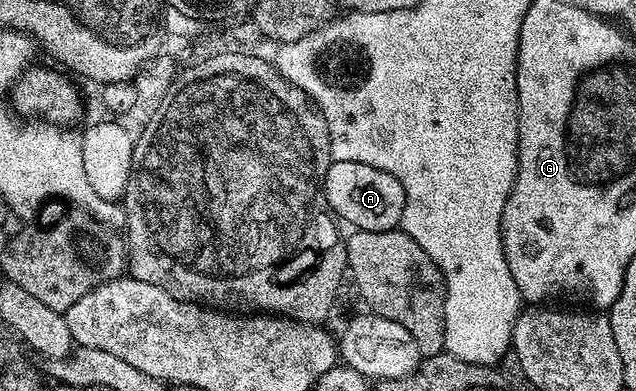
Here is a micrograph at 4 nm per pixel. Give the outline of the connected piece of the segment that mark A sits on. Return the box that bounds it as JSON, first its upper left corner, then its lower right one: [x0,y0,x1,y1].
[325,160,407,232]

